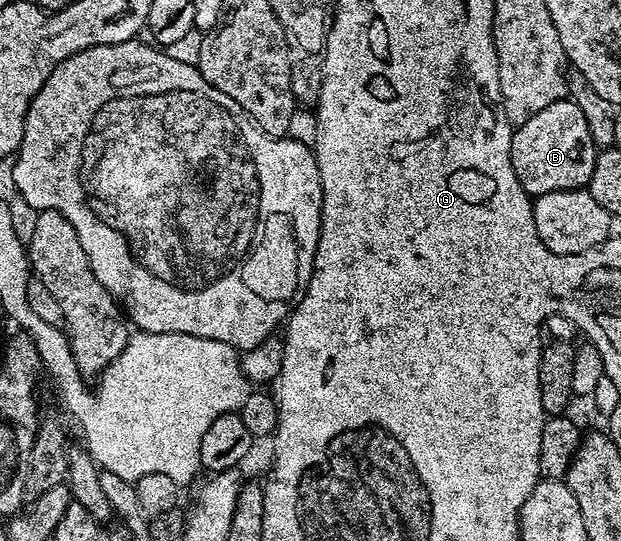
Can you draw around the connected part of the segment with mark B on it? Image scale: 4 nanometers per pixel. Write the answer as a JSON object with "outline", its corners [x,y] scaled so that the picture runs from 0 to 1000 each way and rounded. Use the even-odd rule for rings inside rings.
{"outline":[[[908,183],[905,187],[899,187],[897,190],[884,190],[884,198],[876,198],[873,205],[865,205],[857,216],[845,220],[845,227],[839,227],[836,233],[833,233],[828,244],[824,244],[823,292],[826,294],[826,309],[833,316],[836,335],[842,342],[842,351],[845,351],[849,357],[853,357],[857,366],[870,364],[879,357],[889,357],[899,349],[937,349],[950,344],[952,325],[955,323],[955,309],[958,307],[961,270],[948,238],[948,220],[942,216],[942,205],[939,203],[937,192],[934,192],[931,185],[919,185],[921,183]]]}

